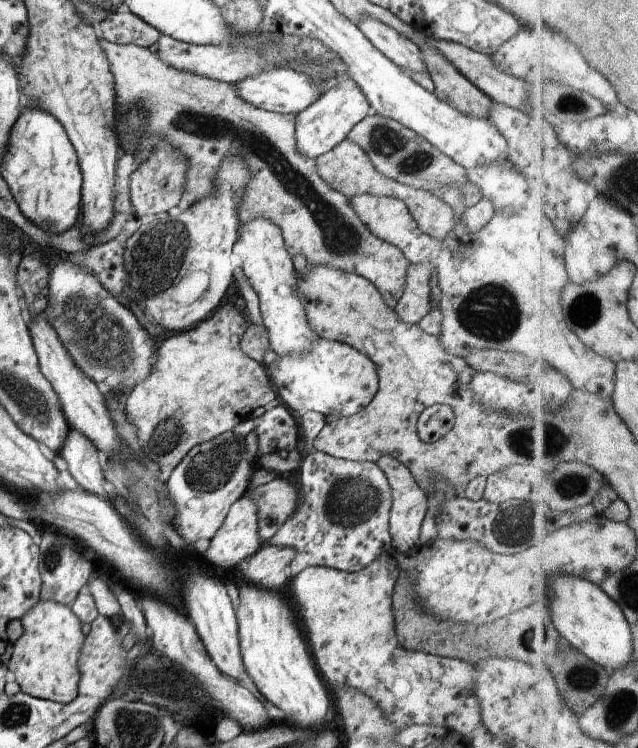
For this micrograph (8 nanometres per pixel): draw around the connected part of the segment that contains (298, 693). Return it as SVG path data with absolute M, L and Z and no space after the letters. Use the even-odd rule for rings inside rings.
M248 582L236 585L240 652L248 676L268 702L288 714L285 714L284 723L302 730L310 728L322 732L327 725L326 716L330 700L306 650L306 644L296 624L294 610L290 608L288 600L280 596L280 591L264 590Z

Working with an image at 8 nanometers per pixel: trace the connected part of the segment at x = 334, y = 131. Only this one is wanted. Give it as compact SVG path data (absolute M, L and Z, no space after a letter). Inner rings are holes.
M349 76L334 81L314 104L295 115L298 150L309 157L318 158L346 139L356 124L368 116L368 110L370 110L368 99L357 82Z

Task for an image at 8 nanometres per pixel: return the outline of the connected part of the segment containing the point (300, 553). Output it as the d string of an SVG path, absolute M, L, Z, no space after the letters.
M313 450L302 457L297 474L298 506L266 542L268 547L293 548L293 575L310 566L353 573L382 553L395 554L389 533L392 489L377 463L335 458Z

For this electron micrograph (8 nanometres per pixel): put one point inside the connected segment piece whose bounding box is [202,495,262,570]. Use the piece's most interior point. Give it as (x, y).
(237, 539)

